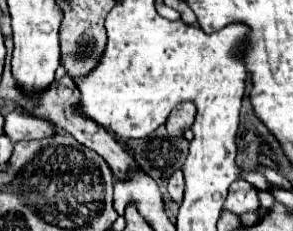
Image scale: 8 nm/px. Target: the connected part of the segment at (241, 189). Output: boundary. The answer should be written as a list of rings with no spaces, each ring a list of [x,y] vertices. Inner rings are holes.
[[[245,182],[231,184],[223,210],[233,212],[233,214],[243,214],[247,210],[259,210],[259,198],[257,198],[255,188]]]

